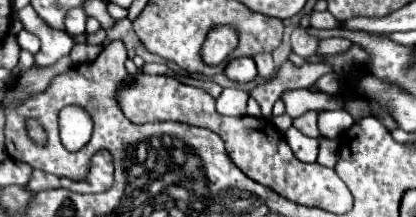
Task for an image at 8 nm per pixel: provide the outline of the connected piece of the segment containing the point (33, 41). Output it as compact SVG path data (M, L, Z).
M20 31L18 33L18 43L20 43L22 49L28 49L34 55L40 51L40 39L30 31Z

